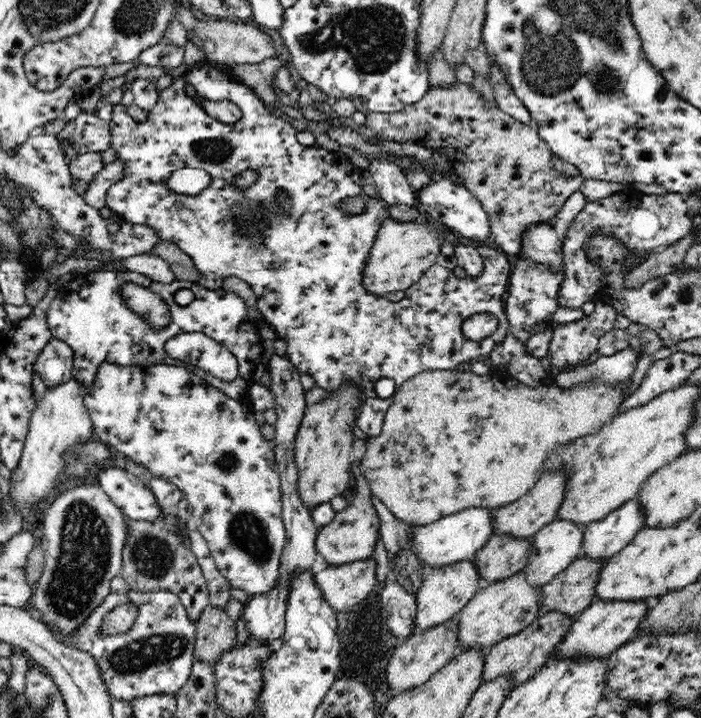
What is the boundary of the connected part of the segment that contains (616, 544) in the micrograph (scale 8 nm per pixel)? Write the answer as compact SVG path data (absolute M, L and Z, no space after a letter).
M630 498L609 516L587 525L583 537L584 555L608 560L646 527L647 512L639 498Z

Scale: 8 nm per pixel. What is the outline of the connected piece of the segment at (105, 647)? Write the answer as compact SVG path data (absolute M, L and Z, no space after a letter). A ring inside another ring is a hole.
M128 590L126 593L111 593L87 616L85 624L72 639L65 639L65 646L74 646L78 650L90 652L98 661L99 671L107 684L107 691L111 700L125 700L131 702L135 698L152 694L175 694L190 678L193 650L196 642L197 622L189 618L187 609L181 603L178 595L170 591L136 592ZM129 604L135 608L134 624L118 634L103 634L101 629L105 619L118 606Z

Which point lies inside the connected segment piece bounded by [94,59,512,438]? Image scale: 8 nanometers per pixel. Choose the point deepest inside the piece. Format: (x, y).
(307, 270)

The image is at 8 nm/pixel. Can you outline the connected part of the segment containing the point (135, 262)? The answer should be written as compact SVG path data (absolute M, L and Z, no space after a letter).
M148 253L136 254L136 256L123 259L118 270L144 274L152 281L161 284L170 284L175 279L175 274L164 258Z

